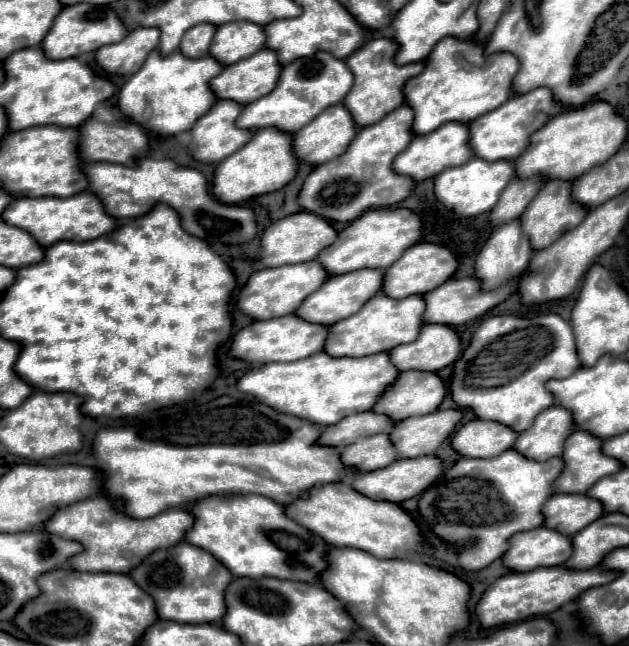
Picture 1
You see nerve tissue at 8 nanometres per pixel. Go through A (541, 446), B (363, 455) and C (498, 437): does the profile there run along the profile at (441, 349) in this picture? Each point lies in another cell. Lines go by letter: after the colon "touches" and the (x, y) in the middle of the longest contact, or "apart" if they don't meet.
A: apart
B: apart
C: apart

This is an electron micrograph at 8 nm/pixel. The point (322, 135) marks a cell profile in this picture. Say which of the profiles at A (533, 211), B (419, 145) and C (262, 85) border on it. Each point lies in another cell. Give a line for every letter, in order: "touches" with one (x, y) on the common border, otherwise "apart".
A: apart
B: apart
C: apart

